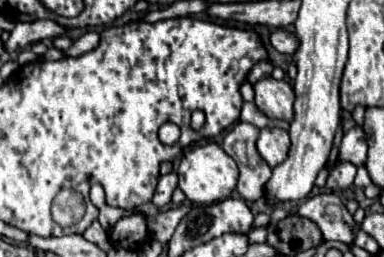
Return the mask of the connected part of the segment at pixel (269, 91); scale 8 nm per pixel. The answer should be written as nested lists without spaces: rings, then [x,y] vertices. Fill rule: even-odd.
[[[272,77],[260,79],[254,85],[254,105],[260,113],[270,119],[292,121],[294,91],[286,81],[276,81]]]

